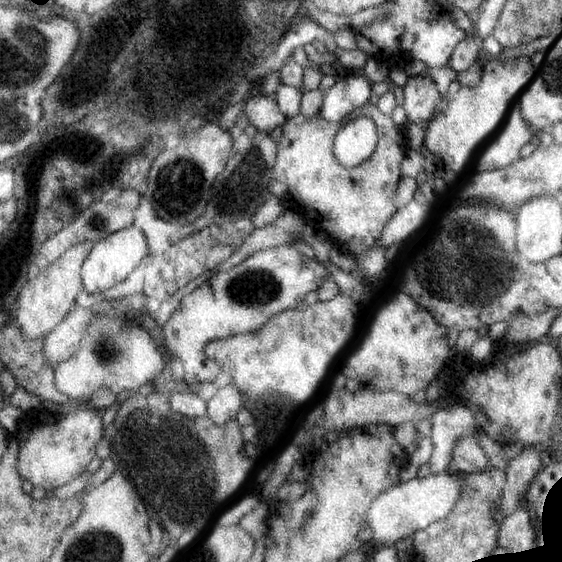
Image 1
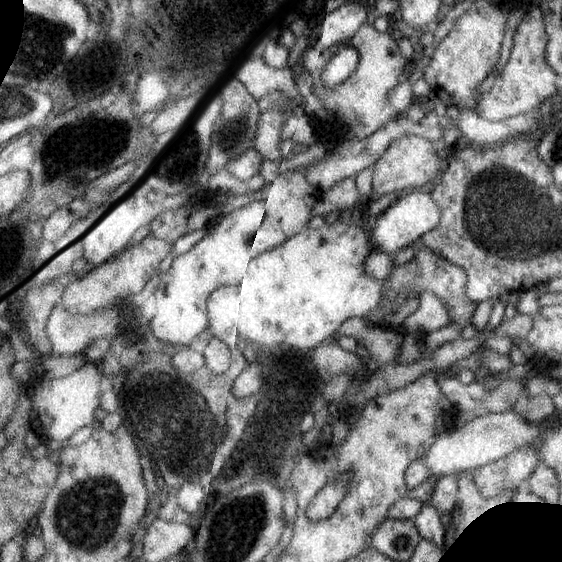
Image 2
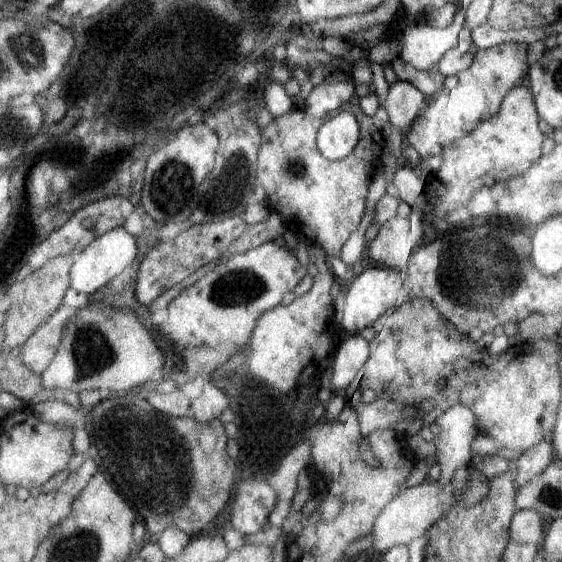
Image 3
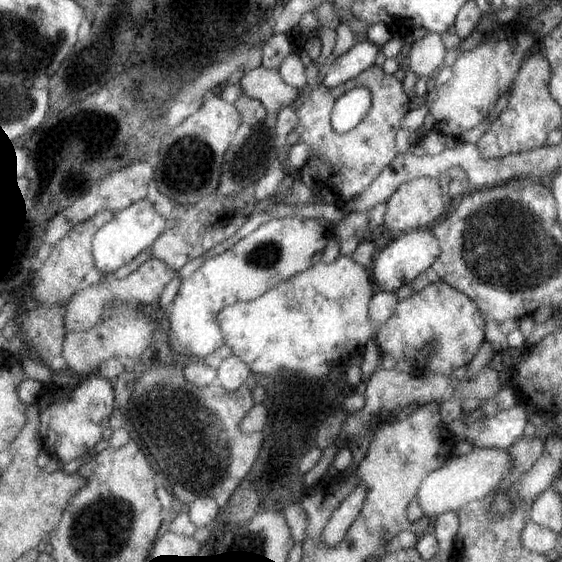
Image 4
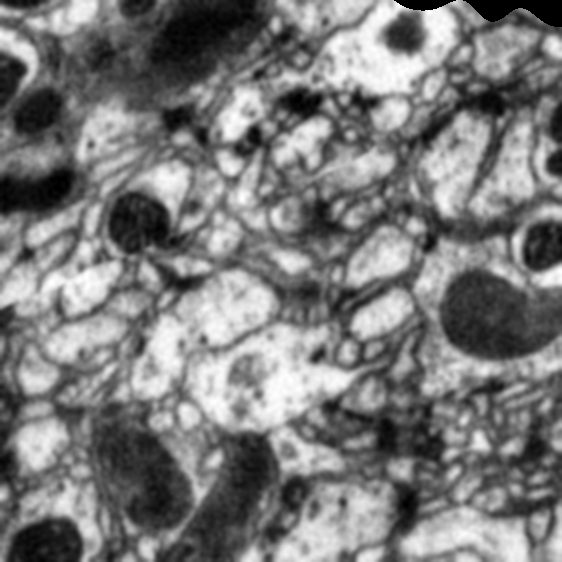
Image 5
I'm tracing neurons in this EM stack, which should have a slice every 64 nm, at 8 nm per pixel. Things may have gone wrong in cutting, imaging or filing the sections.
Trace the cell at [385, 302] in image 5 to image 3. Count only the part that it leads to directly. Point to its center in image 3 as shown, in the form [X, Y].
[366, 301]

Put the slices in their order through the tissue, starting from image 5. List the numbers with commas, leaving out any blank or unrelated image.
5, 2, 4, 1, 3

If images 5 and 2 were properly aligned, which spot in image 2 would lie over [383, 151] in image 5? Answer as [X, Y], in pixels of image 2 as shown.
[395, 53]

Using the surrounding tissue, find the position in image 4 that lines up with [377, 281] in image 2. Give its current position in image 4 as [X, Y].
[383, 315]

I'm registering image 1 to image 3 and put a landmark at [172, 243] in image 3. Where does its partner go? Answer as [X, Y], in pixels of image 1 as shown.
[182, 240]

